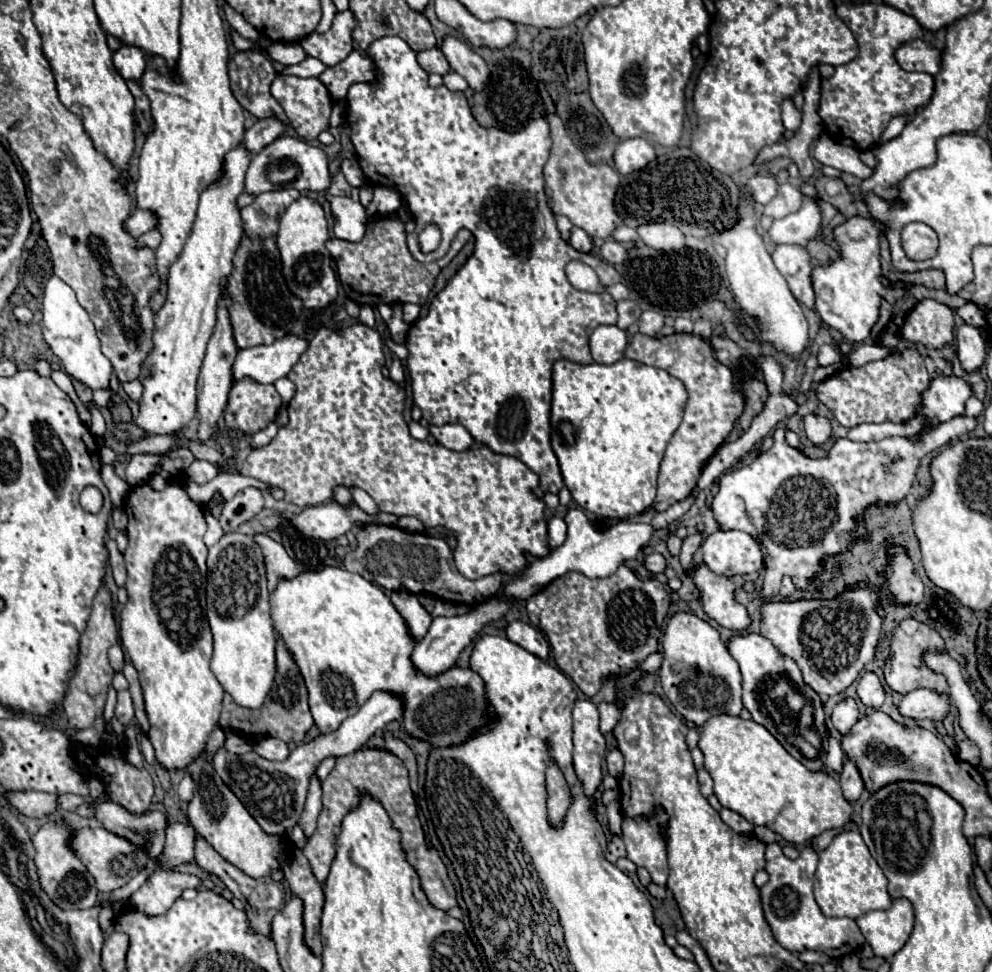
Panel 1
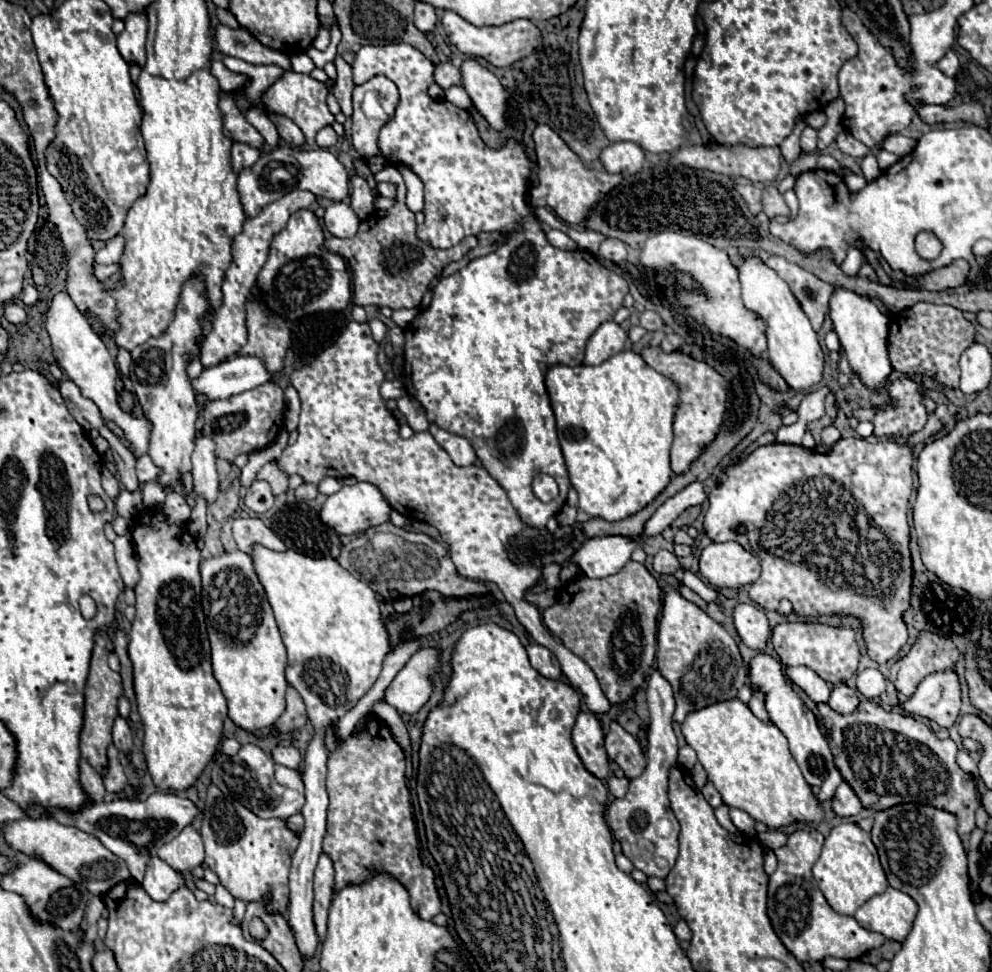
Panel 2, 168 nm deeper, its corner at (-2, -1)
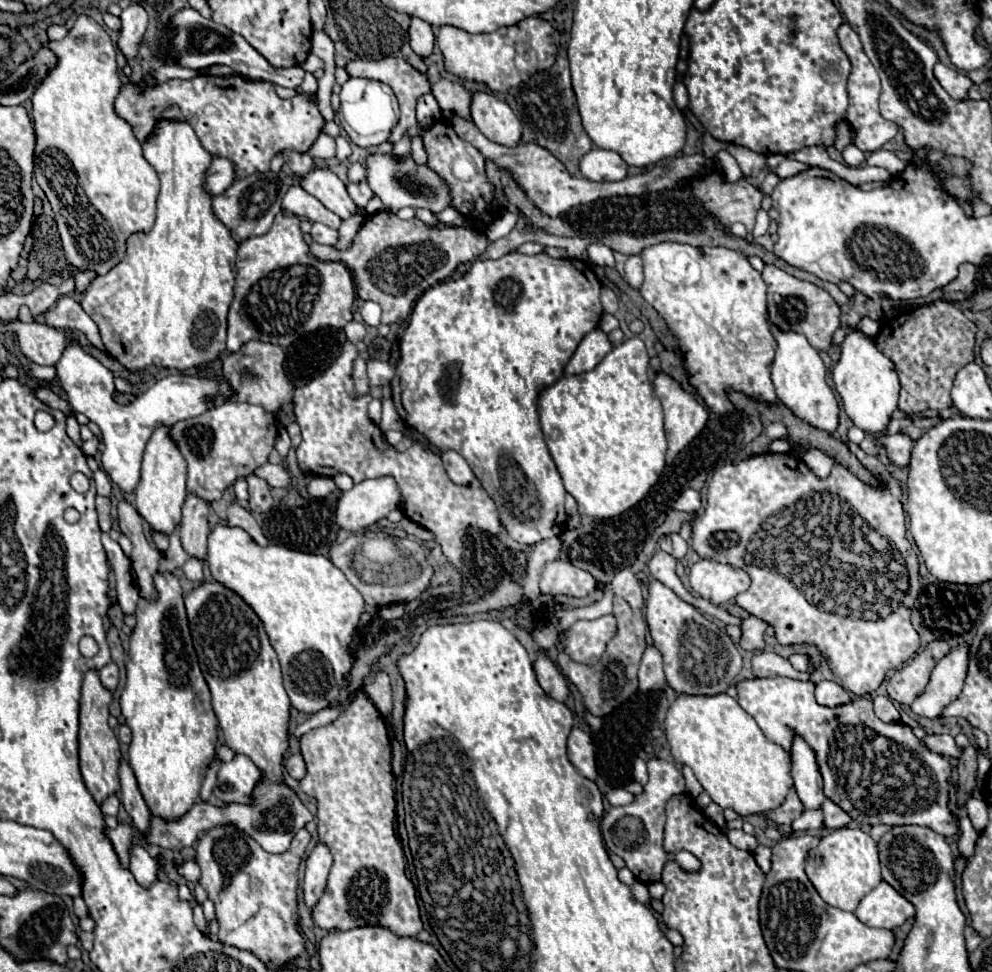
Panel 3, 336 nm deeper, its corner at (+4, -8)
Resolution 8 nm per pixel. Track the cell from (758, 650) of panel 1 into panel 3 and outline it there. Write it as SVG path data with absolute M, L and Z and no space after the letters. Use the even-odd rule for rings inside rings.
M793 734L791 740L791 766L795 790L805 808L821 808L821 802L825 800L823 778L813 748L799 734Z

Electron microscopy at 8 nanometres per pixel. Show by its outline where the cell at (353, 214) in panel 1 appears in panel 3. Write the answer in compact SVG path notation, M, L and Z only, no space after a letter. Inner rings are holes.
M313 224L311 236L315 242L327 244L327 246L335 246L339 242L339 232L335 228L327 228L325 224Z

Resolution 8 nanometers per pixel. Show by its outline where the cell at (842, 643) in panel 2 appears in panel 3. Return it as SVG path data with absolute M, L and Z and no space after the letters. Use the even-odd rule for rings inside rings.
M801 652L799 654L791 654L789 662L791 662L791 666L795 670L803 670L803 672L813 672L815 670L815 666L811 664L811 658L807 654L801 654Z

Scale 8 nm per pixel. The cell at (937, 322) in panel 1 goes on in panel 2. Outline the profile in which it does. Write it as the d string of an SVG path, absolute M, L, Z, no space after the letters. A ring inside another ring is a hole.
M917 303L891 317L889 355L893 367L903 375L923 375L941 383L945 389L959 387L959 357L975 343L975 325L965 319L963 311L949 305Z

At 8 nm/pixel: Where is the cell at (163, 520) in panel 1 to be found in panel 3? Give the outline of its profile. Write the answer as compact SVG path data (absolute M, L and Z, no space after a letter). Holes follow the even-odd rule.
M155 572L153 576L157 598L139 598L135 618L137 624L129 636L127 654L127 684L121 694L121 710L127 726L133 732L129 744L129 764L135 772L139 790L151 814L173 820L183 816L197 800L205 772L215 758L217 746L217 718L211 708L211 692L201 674L199 660L193 648L189 620L183 602L181 580L175 572Z

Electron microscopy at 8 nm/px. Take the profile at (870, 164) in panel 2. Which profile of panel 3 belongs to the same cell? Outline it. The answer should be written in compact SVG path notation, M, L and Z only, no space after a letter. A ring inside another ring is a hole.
M877 150L877 152L873 152L869 158L867 158L867 164L869 166L881 166L881 168L885 168L889 174L899 174L901 170L905 170L905 166L909 164L909 162L903 162L903 160L899 160L893 152L889 152L889 150Z

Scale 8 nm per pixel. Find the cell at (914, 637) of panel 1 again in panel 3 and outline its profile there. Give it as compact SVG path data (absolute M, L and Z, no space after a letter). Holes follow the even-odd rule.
M943 640L927 644L923 652L919 652L913 660L909 660L901 670L897 670L889 678L887 682L889 698L909 706L915 700L915 696L921 694L921 690L929 682L931 670L943 656L947 656L947 652L949 652L949 646Z

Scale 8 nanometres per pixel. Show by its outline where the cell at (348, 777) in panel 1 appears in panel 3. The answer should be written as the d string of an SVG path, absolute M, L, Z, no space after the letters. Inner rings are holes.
M359 690L349 710L335 722L309 730L299 742L307 764L301 790L317 800L319 842L327 844L333 854L327 888L313 912L315 924L325 930L379 924L397 936L417 936L423 922L415 886L405 876L405 854L395 834L391 744L383 716Z

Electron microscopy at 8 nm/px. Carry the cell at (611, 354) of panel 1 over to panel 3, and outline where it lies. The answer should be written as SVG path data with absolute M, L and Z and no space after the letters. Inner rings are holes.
M601 328L591 330L577 346L573 358L565 366L565 372L567 374L589 372L591 368L595 368L595 364L599 364L599 360L603 360L603 356L607 356L607 352L611 352L611 348L613 344Z

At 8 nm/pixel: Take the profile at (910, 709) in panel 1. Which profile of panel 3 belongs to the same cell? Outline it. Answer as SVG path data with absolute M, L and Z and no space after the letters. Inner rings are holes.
M963 644L949 652L933 668L927 688L911 704L911 710L917 716L937 720L941 718L941 712L959 696L967 674L967 652L969 646Z

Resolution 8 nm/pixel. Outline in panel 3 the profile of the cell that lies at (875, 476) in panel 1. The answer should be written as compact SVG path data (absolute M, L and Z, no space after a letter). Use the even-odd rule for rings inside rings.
M767 452L767 454L745 458L739 464L727 464L727 466L721 466L719 470L715 470L715 474L713 474L709 486L707 486L705 512L703 512L701 518L697 518L697 524L693 526L691 546L701 558L711 558L711 560L717 560L717 562L727 562L727 564L743 568L751 576L751 588L735 598L737 604L743 610L747 610L749 614L765 620L767 624L773 624L775 626L775 638L779 640L779 644L787 646L787 644L813 642L815 646L819 646L819 650L827 656L833 674L841 678L843 686L849 692L853 692L855 696L865 696L865 694L873 694L881 686L887 670L901 668L903 662L907 662L919 648L919 636L909 622L911 606L915 602L915 594L919 592L919 562L917 562L917 556L913 554L911 544L905 536L905 516L903 516L903 508L901 508L901 496L903 496L901 482L893 476L879 478L879 484L871 486L871 484L861 482L845 466L833 464L833 470L827 478L817 478L811 472L811 468L803 460L793 458L793 454L771 454L771 452ZM865 530L879 534L879 538L883 538L883 542L879 544L877 536L865 536Z

